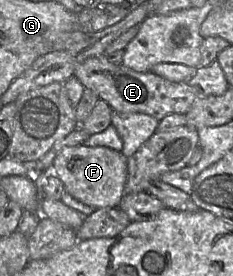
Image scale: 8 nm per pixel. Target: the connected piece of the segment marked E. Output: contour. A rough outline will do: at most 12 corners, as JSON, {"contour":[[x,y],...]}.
{"contour":[[105,53],[74,76],[116,114],[186,114],[187,82],[113,64]]}

